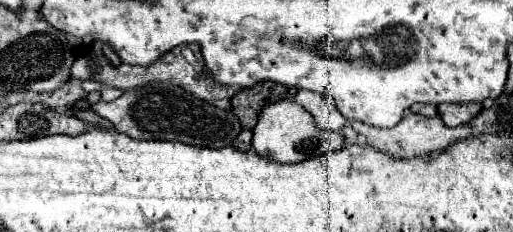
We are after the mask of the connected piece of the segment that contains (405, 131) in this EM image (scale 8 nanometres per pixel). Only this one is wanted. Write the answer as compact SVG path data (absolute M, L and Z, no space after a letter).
M406 113L404 119L396 127L390 127L390 129L376 129L376 127L368 127L364 123L352 123L352 127L354 127L356 133L360 133L360 135L366 137L366 145L376 147L378 151L382 151L382 153L386 153L390 157L398 157L398 159L428 157L434 151L446 149L452 143L462 141L462 139L466 139L466 137L472 135L472 129L468 125L460 125L460 127L452 127L450 129L450 127L446 127L442 123L440 117L428 119L428 117L422 117L422 115L416 115L416 113Z

